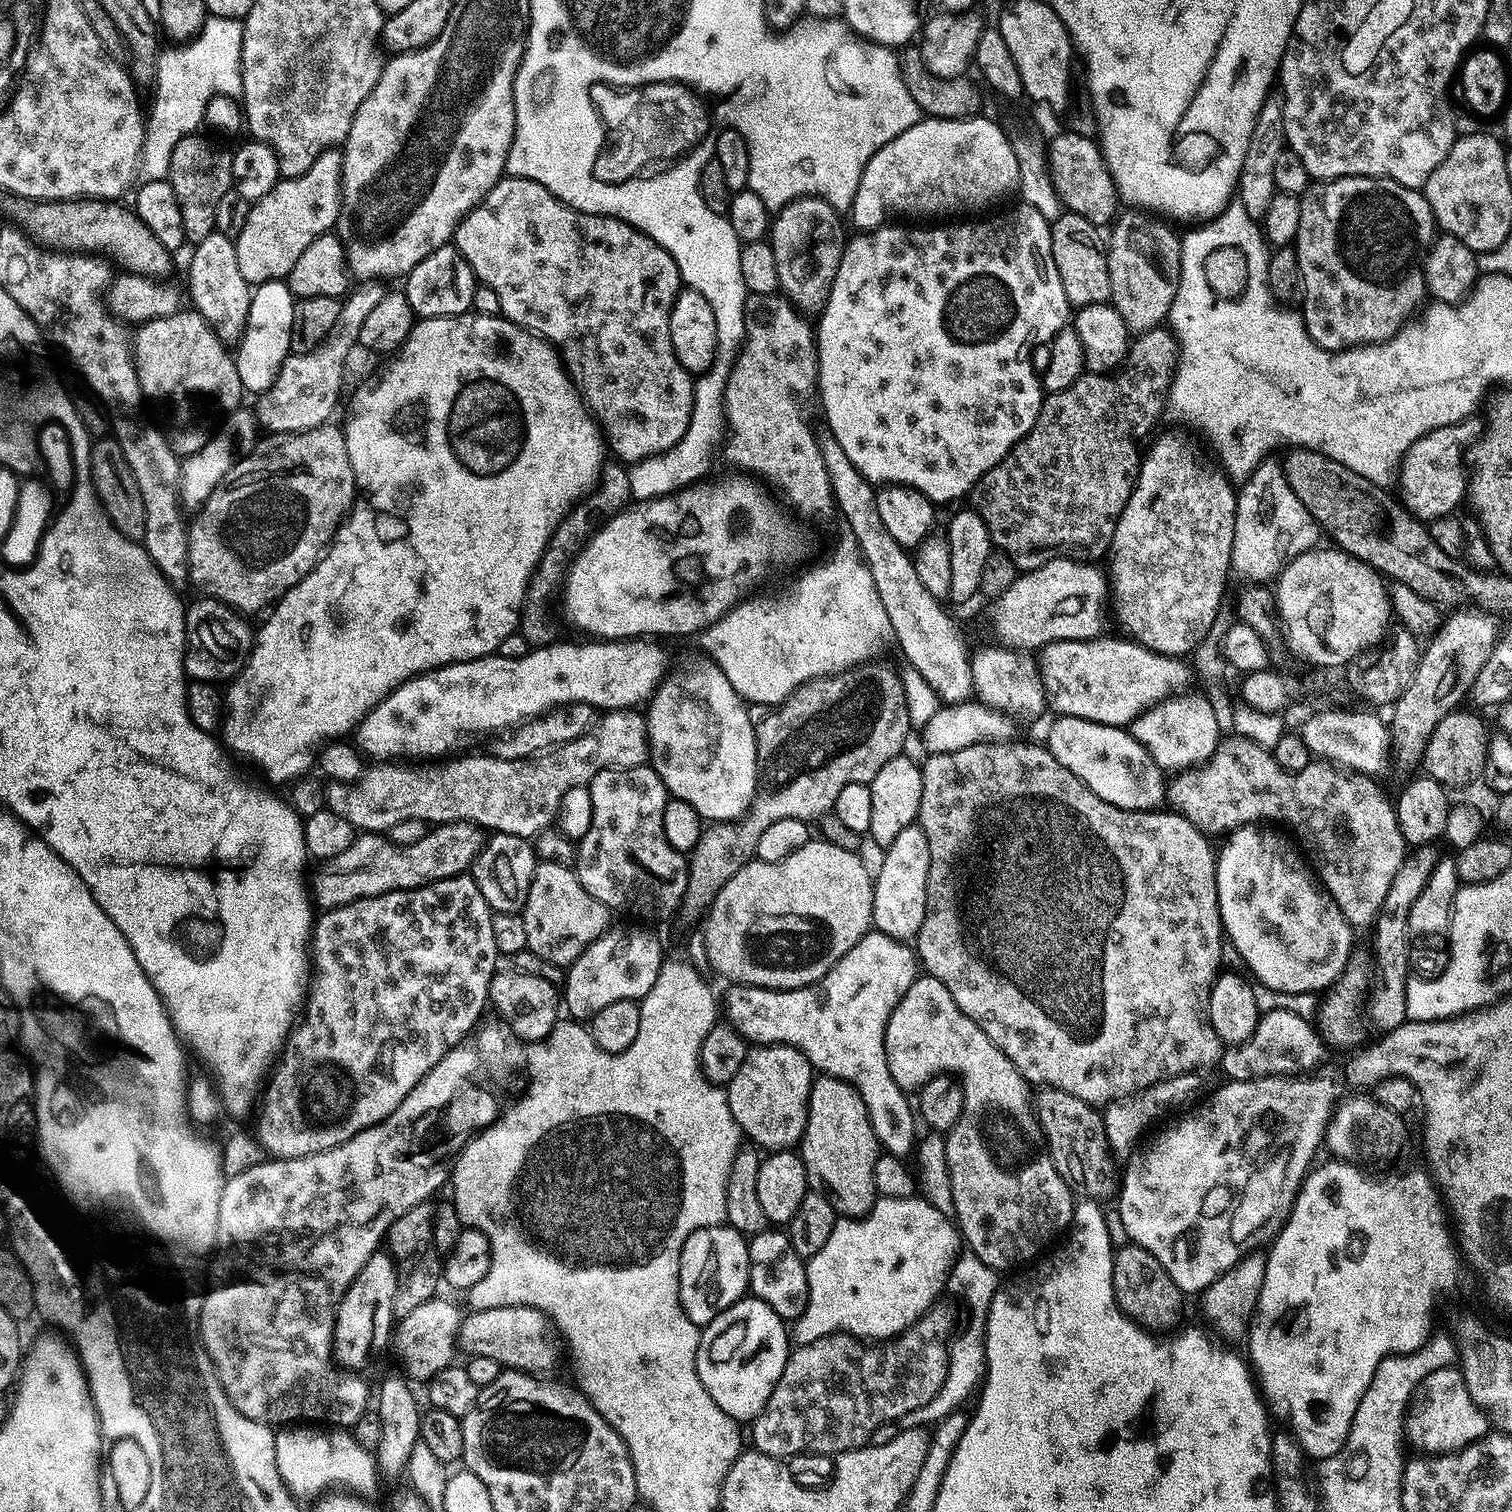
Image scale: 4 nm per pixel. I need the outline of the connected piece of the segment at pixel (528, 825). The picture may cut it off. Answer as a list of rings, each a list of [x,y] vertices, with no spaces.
[[[608,710],[586,734],[526,760],[501,760],[496,754],[466,756],[462,760],[452,761],[441,772],[436,768],[429,772],[419,772],[416,769],[419,767],[416,766],[384,762],[379,766],[372,766],[376,768],[369,767],[351,787],[329,783],[324,790],[324,799],[334,814],[342,814],[352,823],[353,828],[364,834],[384,834],[406,818],[418,818],[436,826],[450,824],[453,820],[468,820],[493,833],[505,832],[535,838],[544,829],[553,827],[566,790],[591,784],[592,779],[607,768],[643,768],[649,763],[648,752],[650,753],[650,737],[645,713],[640,710]]]

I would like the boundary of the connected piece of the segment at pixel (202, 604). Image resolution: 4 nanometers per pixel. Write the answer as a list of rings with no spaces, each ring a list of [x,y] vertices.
[[[199,598],[184,613],[184,670],[192,680],[228,682],[244,667],[254,643],[254,632],[243,615],[211,598]]]

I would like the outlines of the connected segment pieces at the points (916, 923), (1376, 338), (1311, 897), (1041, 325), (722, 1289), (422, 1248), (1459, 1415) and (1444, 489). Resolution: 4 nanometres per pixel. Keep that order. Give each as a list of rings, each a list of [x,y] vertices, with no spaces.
[[[913,826],[902,830],[898,838],[883,853],[880,873],[874,876],[874,906],[872,923],[875,931],[885,932],[896,940],[911,941],[928,915],[928,875],[930,874],[930,846],[923,828]]]
[[[1343,176],[1337,180],[1327,181],[1327,183],[1312,182],[1303,189],[1300,196],[1302,215],[1298,221],[1298,234],[1294,241],[1294,249],[1299,268],[1299,283],[1302,285],[1302,294],[1304,292],[1304,309],[1302,309],[1304,327],[1307,328],[1308,336],[1318,347],[1334,353],[1389,340],[1413,319],[1411,316],[1415,314],[1416,307],[1423,302],[1424,296],[1426,297],[1422,248],[1420,252],[1414,225],[1409,222],[1408,216],[1404,216],[1404,212],[1400,212],[1400,208],[1416,208],[1416,196],[1404,196],[1402,185],[1393,180],[1385,180],[1383,176]]]
[[[1235,829],[1227,837],[1228,845],[1219,849],[1216,861],[1216,893],[1220,903],[1220,922],[1225,937],[1232,939],[1244,964],[1272,992],[1323,993],[1339,980],[1350,963],[1354,929],[1338,910],[1334,898],[1323,884],[1308,876],[1296,852],[1272,836],[1272,832],[1241,832]]]
[[[1021,203],[1019,207],[993,220],[968,224],[952,222],[949,228],[902,228],[886,224],[855,235],[856,238],[845,245],[838,274],[818,316],[818,400],[824,403],[831,439],[842,446],[850,462],[873,486],[904,485],[920,492],[936,506],[948,504],[967,492],[969,495],[982,477],[1034,426],[1042,403],[1042,380],[1037,369],[1034,370],[1032,351],[1040,344],[1047,345],[1056,336],[1056,331],[1069,323],[1070,305],[1066,290],[1062,290],[1062,278],[1058,278],[1058,266],[1054,266],[1050,220],[1029,203]]]
[[[729,1226],[699,1228],[682,1246],[680,1305],[697,1326],[710,1323],[719,1312],[745,1295],[748,1288],[748,1240]]]
[[[431,1199],[422,1201],[418,1206],[406,1210],[402,1218],[392,1223],[386,1233],[393,1259],[396,1261],[396,1297],[394,1298],[395,1319],[402,1321],[411,1312],[418,1310],[422,1302],[433,1299],[437,1295],[435,1280],[442,1276],[442,1257],[434,1247],[434,1230],[432,1222],[436,1219],[437,1205]]]
[[[1445,1366],[1431,1372],[1417,1388],[1406,1416],[1410,1421],[1411,1435],[1413,1432],[1420,1436],[1421,1442],[1432,1454],[1457,1451],[1482,1439],[1490,1431],[1490,1421],[1484,1409],[1474,1402],[1459,1367]]]
[[[1469,418],[1459,420],[1457,424],[1444,424],[1427,432],[1416,440],[1406,453],[1398,469],[1398,484],[1404,490],[1404,507],[1421,522],[1431,522],[1439,516],[1446,516],[1457,511],[1460,499],[1465,499],[1470,488],[1470,476],[1464,473],[1464,447],[1475,445],[1486,428],[1483,419]]]

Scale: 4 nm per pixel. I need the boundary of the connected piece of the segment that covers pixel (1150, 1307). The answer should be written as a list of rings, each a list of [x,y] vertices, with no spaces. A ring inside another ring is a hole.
[[[1127,1243],[1115,1249],[1112,1257],[1112,1285],[1116,1302],[1125,1315],[1135,1318],[1142,1326],[1157,1324],[1160,1328],[1168,1328],[1180,1316],[1180,1299],[1182,1293],[1179,1286],[1166,1274],[1162,1262],[1150,1254],[1142,1246]]]

